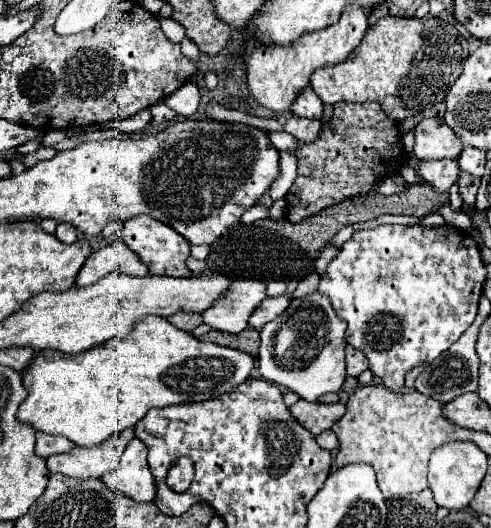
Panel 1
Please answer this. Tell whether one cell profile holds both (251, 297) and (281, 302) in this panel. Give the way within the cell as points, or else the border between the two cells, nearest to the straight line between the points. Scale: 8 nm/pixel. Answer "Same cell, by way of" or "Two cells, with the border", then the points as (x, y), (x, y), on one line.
Two cells, with the border (248, 326), (251, 314), (267, 297)

